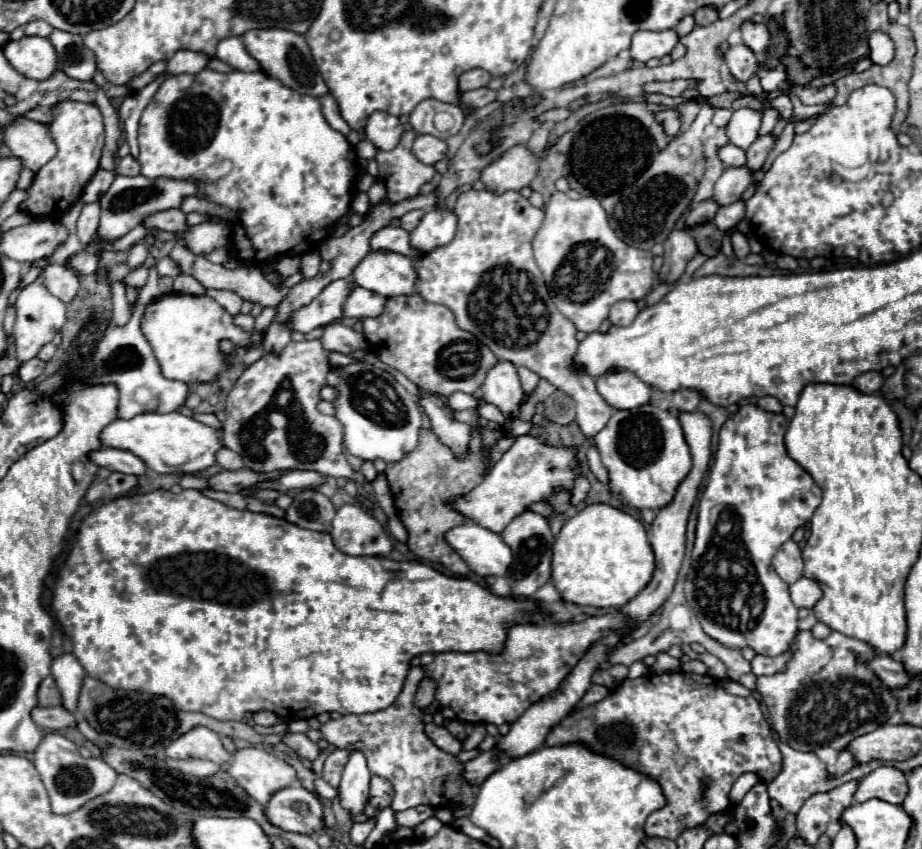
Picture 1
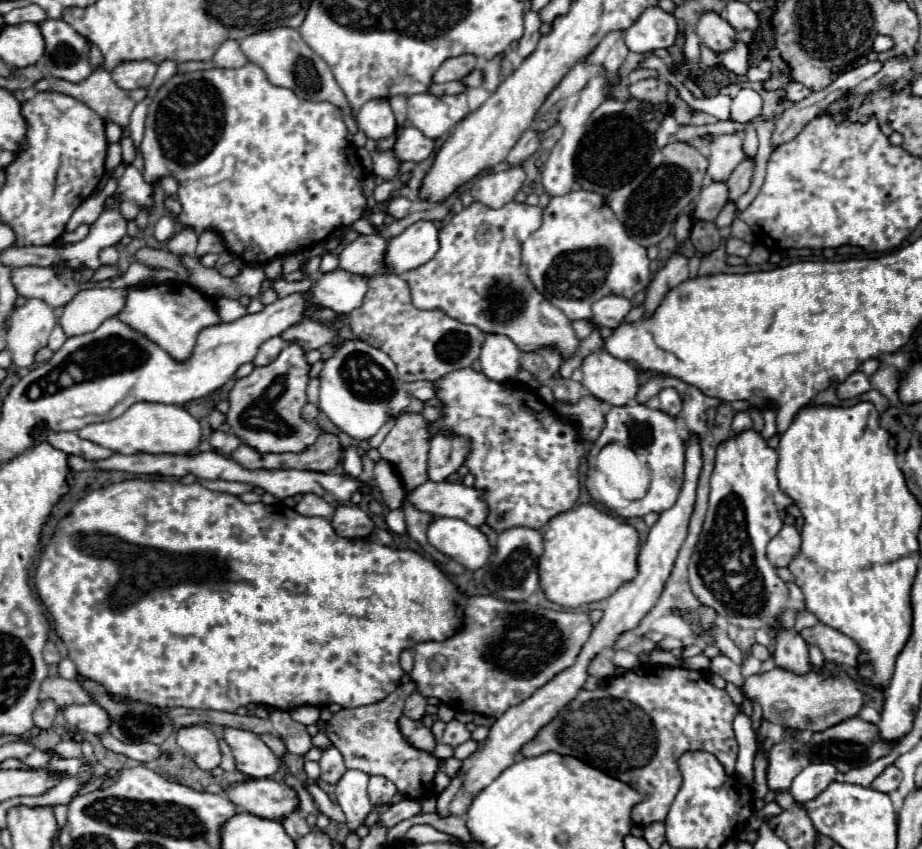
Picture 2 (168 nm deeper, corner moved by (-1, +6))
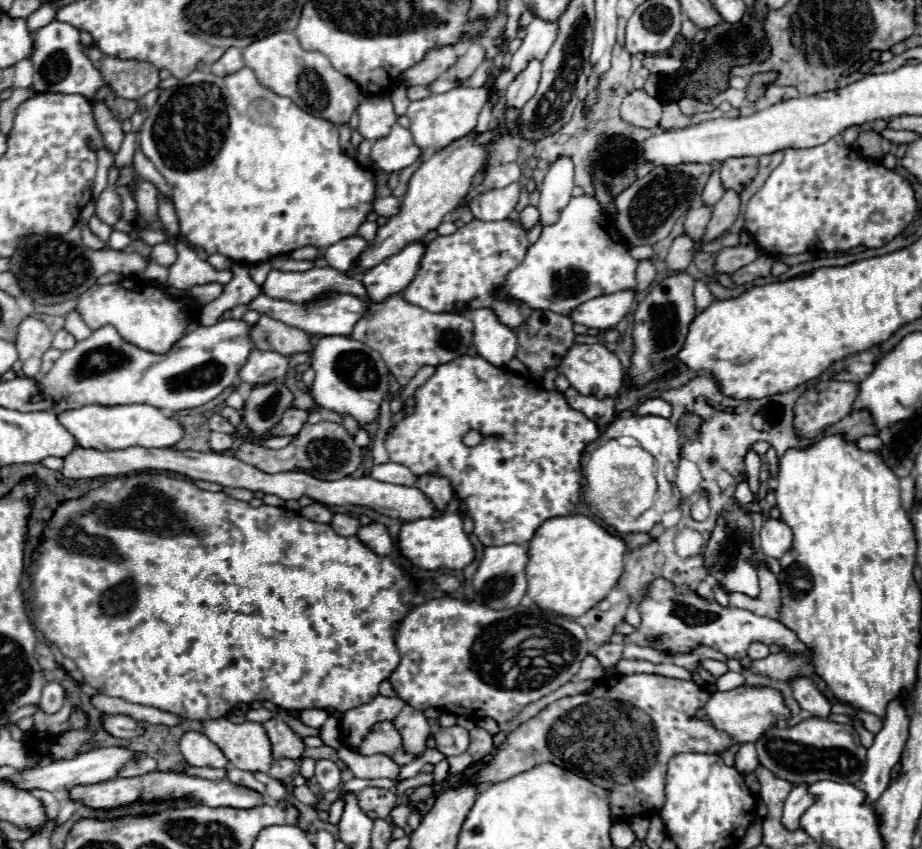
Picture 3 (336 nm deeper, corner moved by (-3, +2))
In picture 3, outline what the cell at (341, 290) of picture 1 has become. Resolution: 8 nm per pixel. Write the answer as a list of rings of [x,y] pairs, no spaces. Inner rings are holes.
[[[232,318],[218,320],[214,326],[200,324],[176,342],[170,352],[154,354],[126,342],[114,326],[102,326],[90,338],[62,352],[50,372],[38,374],[38,394],[32,400],[52,400],[58,414],[86,404],[122,406],[144,402],[174,412],[198,408],[234,384],[248,354],[254,350],[254,340],[250,340],[252,328],[244,320]]]

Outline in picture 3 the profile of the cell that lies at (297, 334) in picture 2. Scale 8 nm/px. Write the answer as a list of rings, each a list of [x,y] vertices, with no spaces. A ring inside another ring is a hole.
[[[260,316],[260,320],[254,324],[252,340],[258,350],[274,350],[282,352],[284,356],[312,352],[312,342],[306,332],[268,316]]]

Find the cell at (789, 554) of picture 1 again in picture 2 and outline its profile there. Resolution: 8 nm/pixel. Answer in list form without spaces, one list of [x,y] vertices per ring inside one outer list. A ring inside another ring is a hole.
[[[784,524],[782,530],[768,542],[766,554],[768,560],[780,568],[780,566],[788,566],[788,560],[792,560],[792,556],[796,556],[800,552],[800,534],[794,526]]]

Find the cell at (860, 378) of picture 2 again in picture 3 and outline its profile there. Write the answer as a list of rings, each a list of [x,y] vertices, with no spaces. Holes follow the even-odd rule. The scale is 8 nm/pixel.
[[[824,380],[818,382],[814,388],[808,388],[796,402],[796,418],[794,418],[794,426],[802,436],[816,436],[820,434],[826,426],[838,422],[840,418],[844,418],[852,406],[854,400],[858,396],[858,382],[840,382],[840,380]]]

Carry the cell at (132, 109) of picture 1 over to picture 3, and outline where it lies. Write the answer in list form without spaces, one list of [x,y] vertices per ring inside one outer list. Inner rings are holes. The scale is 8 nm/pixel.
[[[106,188],[98,202],[96,202],[96,216],[106,222],[108,226],[114,226],[122,218],[122,202],[114,188]]]

